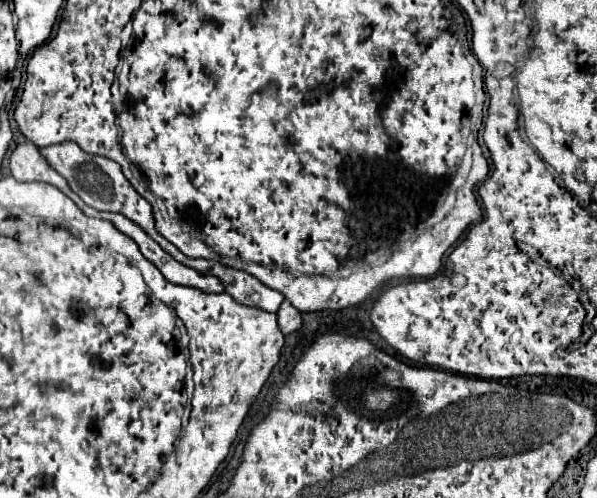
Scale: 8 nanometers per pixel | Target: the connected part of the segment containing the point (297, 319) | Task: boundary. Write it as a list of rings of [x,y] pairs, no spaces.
[[[283,301],[283,305],[281,305],[281,309],[277,311],[277,315],[279,315],[281,331],[283,331],[285,335],[297,331],[297,329],[303,325],[303,317],[301,317],[301,313],[299,313],[289,301]]]

